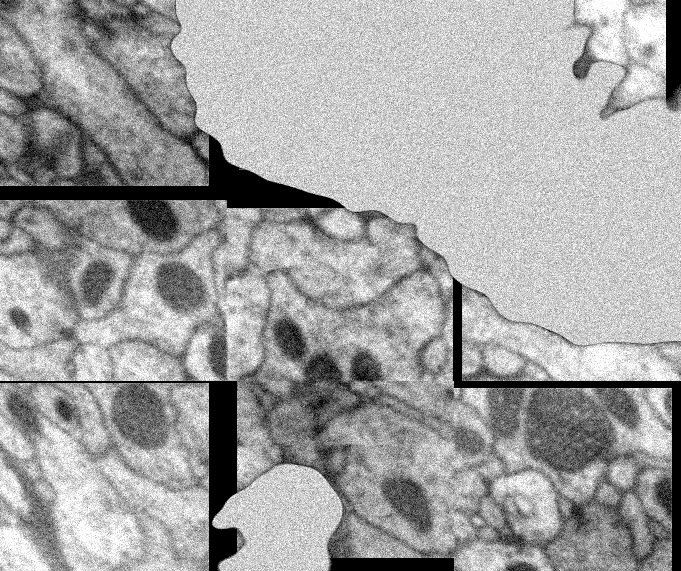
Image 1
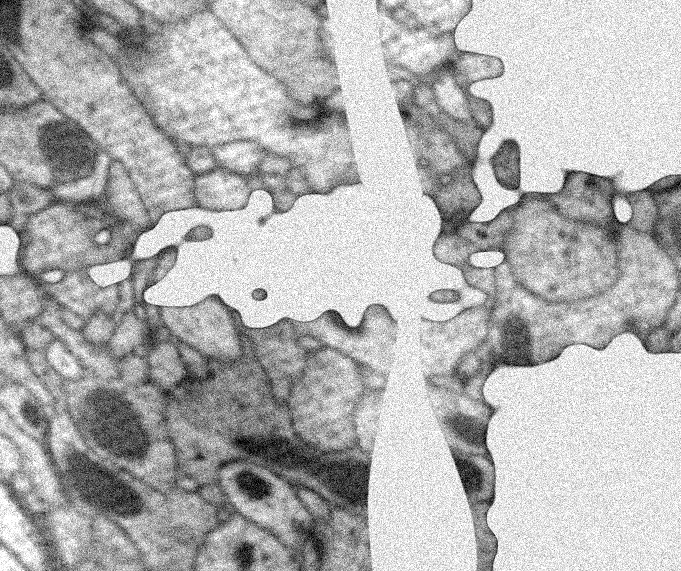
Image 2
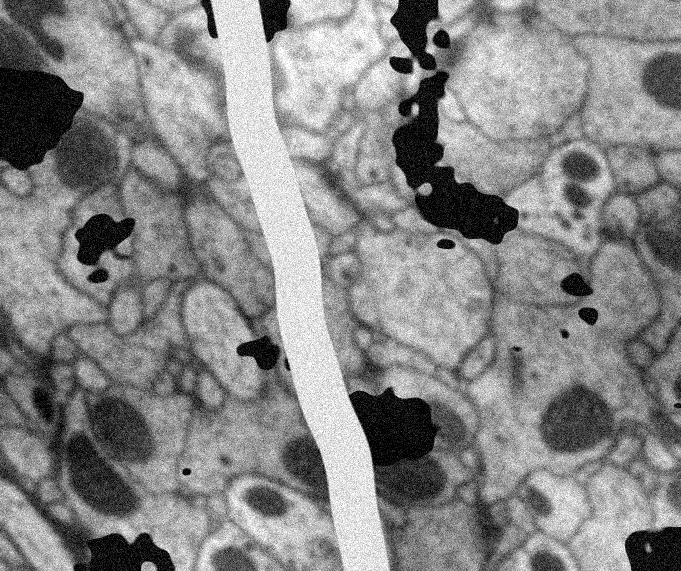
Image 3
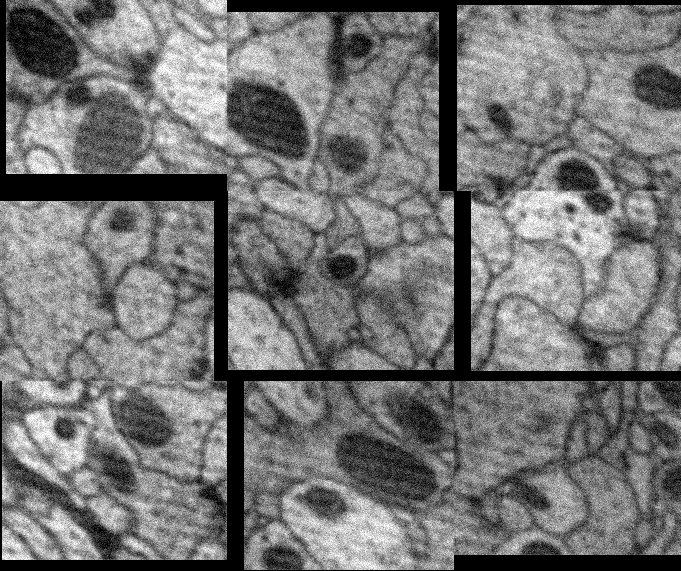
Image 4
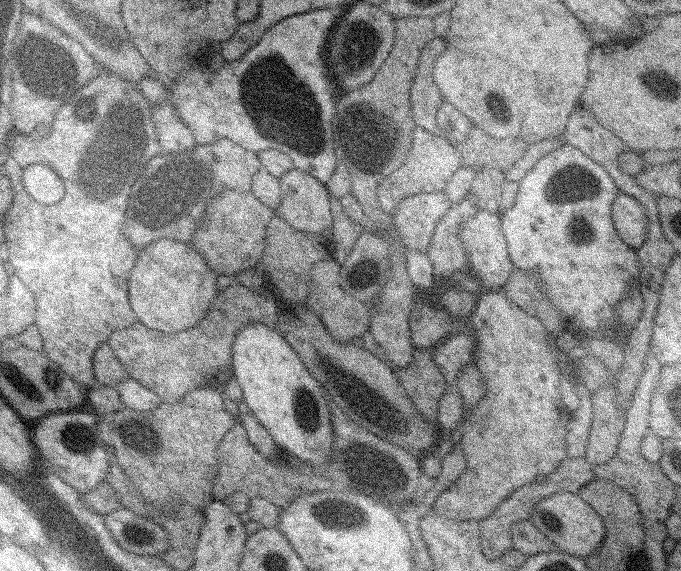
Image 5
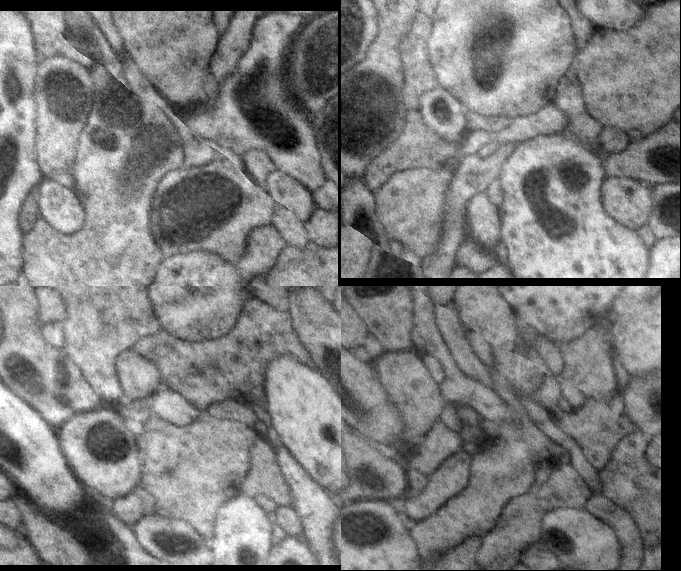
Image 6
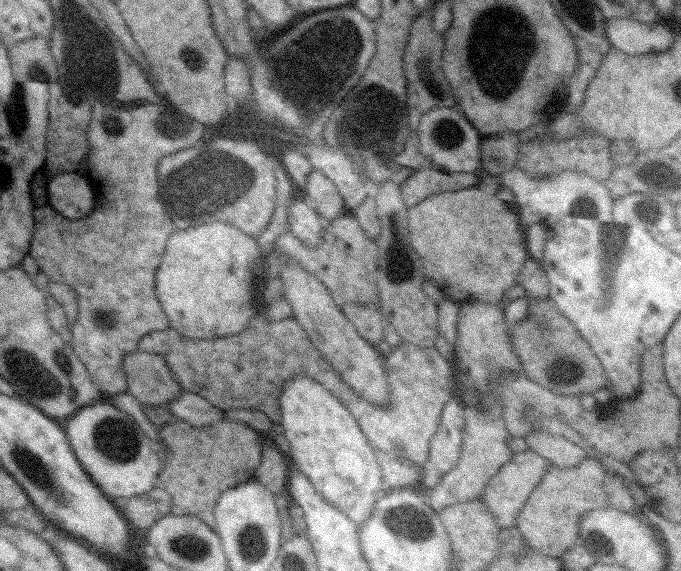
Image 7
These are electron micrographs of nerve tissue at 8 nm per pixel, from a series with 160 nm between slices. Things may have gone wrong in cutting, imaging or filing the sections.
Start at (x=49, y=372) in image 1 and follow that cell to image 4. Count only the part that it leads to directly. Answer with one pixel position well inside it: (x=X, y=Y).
(x=469, y=161)

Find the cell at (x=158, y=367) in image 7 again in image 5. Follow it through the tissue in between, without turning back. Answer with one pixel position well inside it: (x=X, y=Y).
(x=109, y=372)

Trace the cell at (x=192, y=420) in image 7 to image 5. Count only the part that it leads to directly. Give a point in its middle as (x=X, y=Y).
(x=135, y=396)

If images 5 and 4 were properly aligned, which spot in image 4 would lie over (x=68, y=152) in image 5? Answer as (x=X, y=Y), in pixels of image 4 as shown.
(x=73, y=135)

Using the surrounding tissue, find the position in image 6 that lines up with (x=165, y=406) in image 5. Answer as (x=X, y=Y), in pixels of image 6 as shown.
(x=181, y=411)

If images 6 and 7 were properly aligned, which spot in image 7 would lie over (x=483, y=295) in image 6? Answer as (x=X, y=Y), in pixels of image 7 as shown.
(x=535, y=310)

